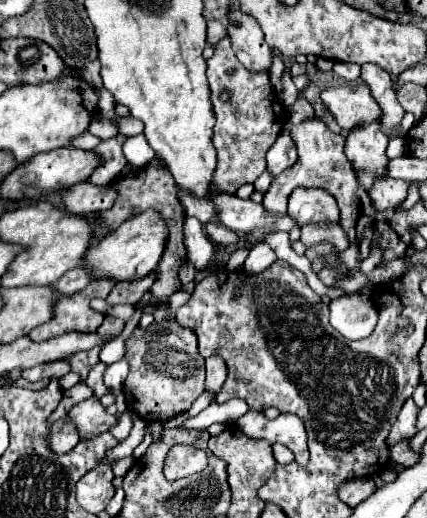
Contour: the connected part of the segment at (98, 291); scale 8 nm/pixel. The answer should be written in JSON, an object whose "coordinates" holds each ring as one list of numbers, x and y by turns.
{"coordinates":[[96,279,84,291,78,291,74,295,60,295,60,299,56,301,54,319,32,329,30,337,34,341,46,341,50,337,64,335,70,331,94,333,100,327,100,323,104,321,104,315,94,311,90,307,90,301,96,297,106,299,114,285,116,281,112,279]]}

